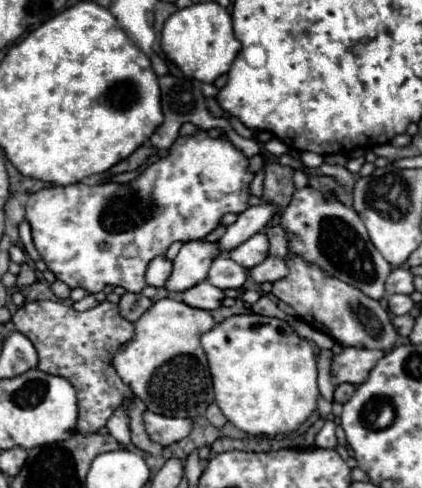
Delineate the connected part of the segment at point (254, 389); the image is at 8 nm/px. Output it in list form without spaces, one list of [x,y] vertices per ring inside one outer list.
[[[256,313],[232,315],[202,335],[202,347],[208,355],[208,367],[214,383],[214,397],[226,419],[250,435],[278,435],[296,431],[316,409],[318,373],[316,353],[310,341],[300,339],[294,329],[276,317]]]

